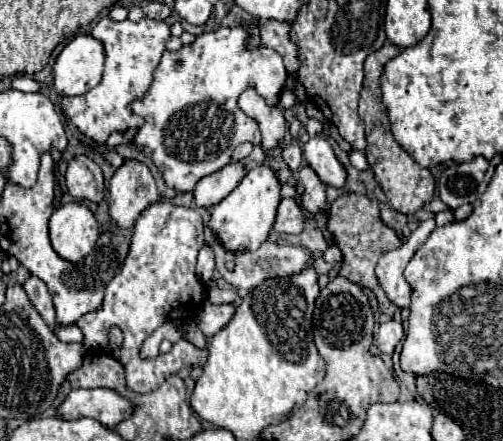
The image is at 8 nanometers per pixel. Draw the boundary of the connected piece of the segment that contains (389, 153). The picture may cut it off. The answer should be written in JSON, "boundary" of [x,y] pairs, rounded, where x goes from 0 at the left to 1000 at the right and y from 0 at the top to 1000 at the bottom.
{"boundary":[[[765,98],[753,116],[738,120],[726,134],[726,184],[722,184],[722,206],[718,206],[718,229],[714,229],[714,261],[726,274],[726,306],[730,306],[730,365],[738,388],[746,392],[750,415],[757,420],[757,429],[765,433],[773,465],[805,488],[825,483],[829,474],[837,474],[845,460],[857,456],[861,433],[865,433],[865,401],[857,397],[857,388],[849,379],[837,379],[825,361],[817,361],[817,351],[785,320],[781,302],[777,302],[777,279],[773,279],[773,261],[769,261],[769,243],[761,234],[761,215],[757,215],[757,161],[765,152],[765,143],[781,129],[789,129],[797,120],[797,111],[781,98]]]}

